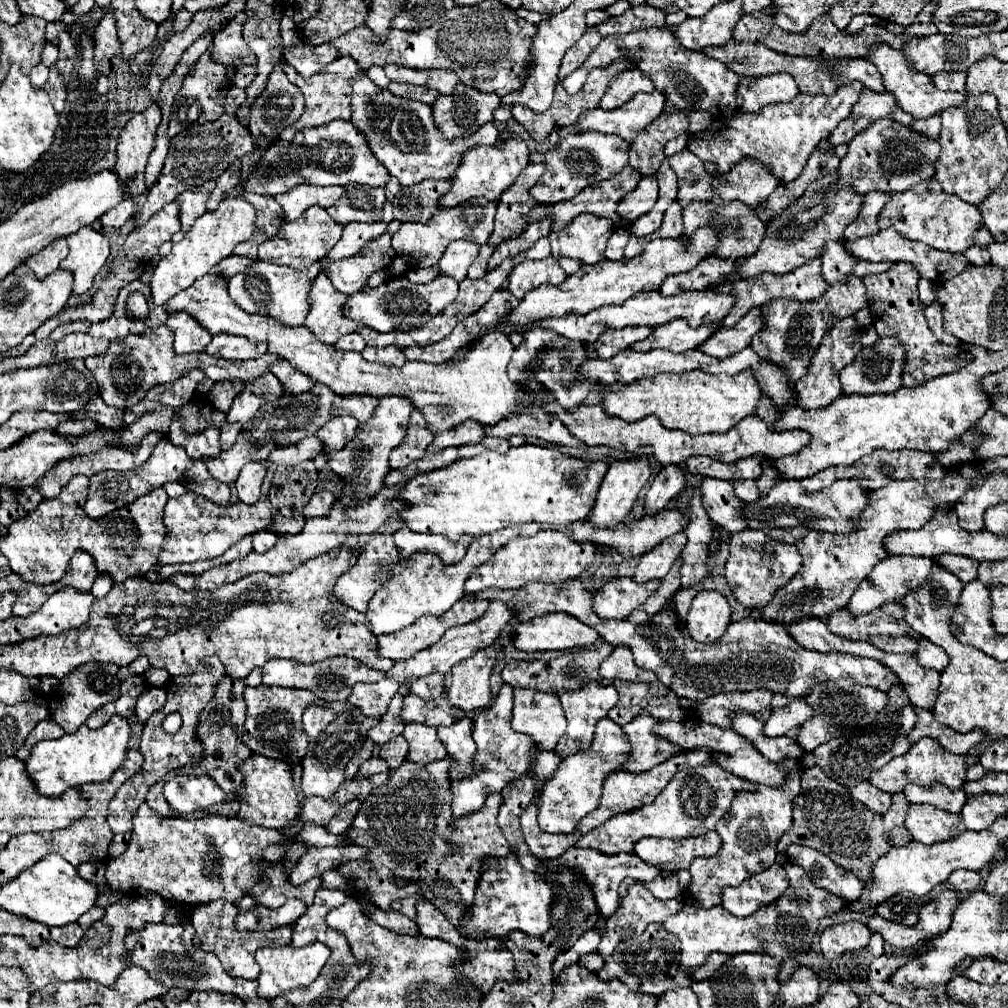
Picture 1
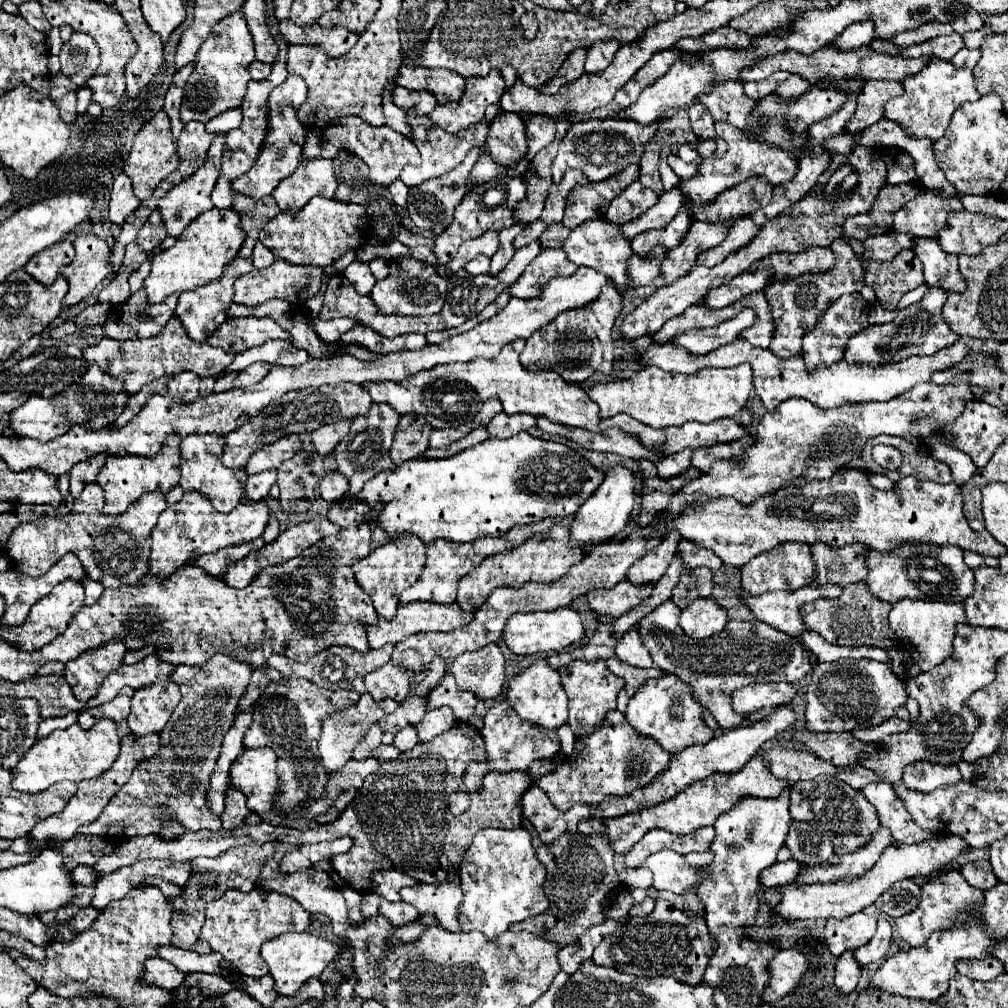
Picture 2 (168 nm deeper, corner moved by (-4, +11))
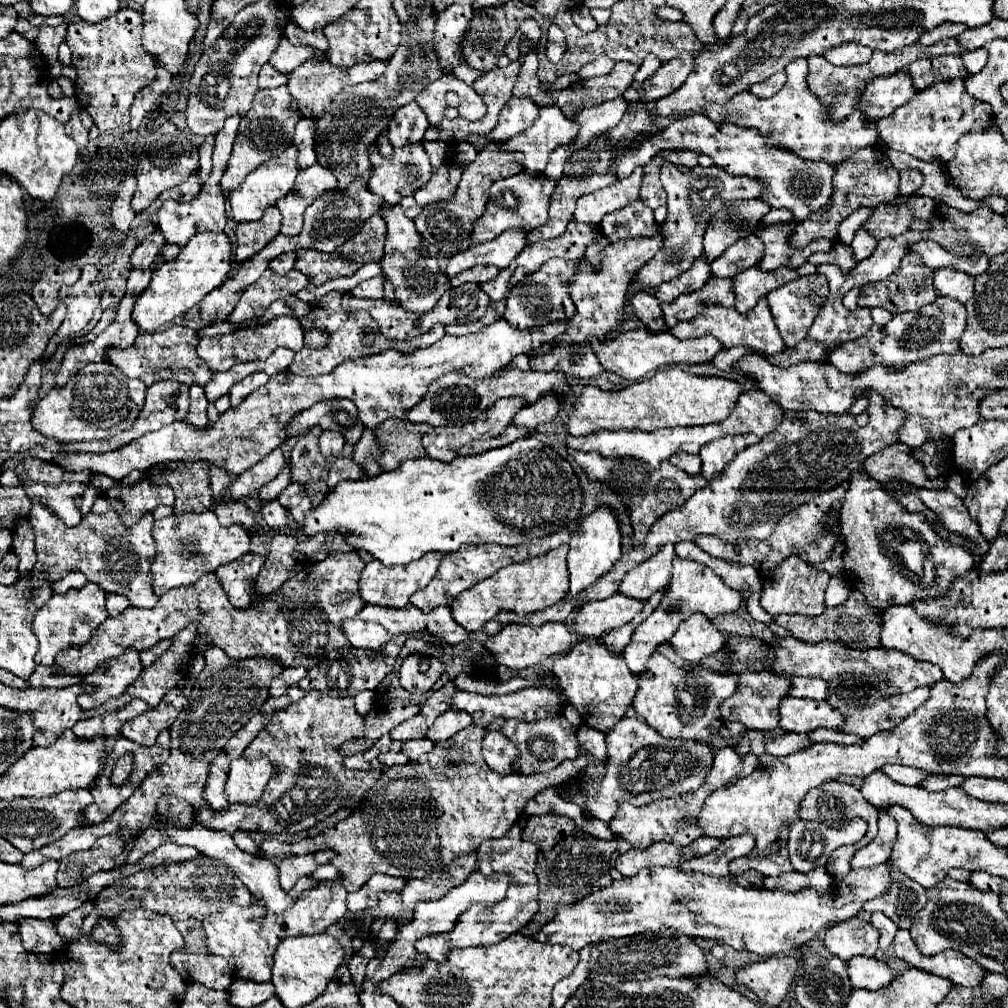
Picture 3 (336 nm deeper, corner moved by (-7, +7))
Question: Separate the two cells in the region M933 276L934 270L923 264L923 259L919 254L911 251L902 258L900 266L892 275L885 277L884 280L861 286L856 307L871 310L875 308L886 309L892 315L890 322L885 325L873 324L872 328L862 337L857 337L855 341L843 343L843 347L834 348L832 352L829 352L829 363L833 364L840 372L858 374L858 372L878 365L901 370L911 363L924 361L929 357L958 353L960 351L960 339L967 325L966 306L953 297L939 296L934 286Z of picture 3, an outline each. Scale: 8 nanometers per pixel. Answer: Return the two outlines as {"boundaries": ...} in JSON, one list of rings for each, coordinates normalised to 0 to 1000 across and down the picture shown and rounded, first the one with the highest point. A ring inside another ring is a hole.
{"boundaries":[[[[904,249],[895,256],[891,267],[878,275],[877,278],[863,280],[854,284],[853,292],[850,295],[850,304],[867,308],[868,306],[879,307],[885,313],[889,310],[908,310],[925,301],[932,294],[927,284],[927,268],[916,262],[912,252]]],[[[931,294],[911,309],[886,311],[881,321],[866,321],[855,334],[836,340],[836,344],[822,349],[822,360],[839,371],[851,371],[871,362],[894,367],[904,360],[917,358],[922,354],[950,350],[958,322],[957,302],[945,295]]]]}

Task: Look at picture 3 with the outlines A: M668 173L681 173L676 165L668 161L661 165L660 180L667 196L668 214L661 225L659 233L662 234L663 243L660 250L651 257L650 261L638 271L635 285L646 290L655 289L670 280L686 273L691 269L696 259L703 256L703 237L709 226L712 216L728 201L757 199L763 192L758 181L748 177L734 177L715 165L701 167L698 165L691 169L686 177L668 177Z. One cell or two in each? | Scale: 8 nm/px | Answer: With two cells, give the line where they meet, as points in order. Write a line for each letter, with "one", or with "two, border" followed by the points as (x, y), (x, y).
A: one

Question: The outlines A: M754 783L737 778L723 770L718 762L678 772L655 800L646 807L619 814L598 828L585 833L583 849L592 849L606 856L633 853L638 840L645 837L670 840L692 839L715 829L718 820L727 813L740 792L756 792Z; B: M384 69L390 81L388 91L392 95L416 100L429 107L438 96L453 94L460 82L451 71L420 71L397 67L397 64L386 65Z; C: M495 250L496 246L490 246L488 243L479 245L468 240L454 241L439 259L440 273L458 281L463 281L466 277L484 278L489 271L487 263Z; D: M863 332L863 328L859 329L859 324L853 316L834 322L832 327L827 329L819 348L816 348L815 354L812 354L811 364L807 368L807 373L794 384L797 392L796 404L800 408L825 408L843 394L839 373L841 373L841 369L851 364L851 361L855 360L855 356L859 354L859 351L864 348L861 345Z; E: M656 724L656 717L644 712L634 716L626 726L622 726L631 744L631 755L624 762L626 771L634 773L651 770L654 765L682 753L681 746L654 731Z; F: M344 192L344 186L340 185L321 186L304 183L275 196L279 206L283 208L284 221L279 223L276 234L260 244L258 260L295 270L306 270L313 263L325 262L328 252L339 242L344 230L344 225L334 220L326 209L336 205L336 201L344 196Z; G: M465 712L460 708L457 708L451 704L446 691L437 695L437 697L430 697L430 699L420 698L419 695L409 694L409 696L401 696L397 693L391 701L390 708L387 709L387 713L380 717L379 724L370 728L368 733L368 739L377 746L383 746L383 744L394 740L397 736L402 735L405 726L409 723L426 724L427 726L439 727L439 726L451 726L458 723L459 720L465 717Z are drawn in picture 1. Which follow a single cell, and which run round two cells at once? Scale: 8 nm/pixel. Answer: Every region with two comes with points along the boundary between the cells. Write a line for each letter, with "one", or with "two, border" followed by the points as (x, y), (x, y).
A: one
B: two, border (390, 82), (395, 81), (401, 84), (410, 83), (413, 86), (430, 87), (439, 95)
C: two, border (480, 245), (478, 253), (468, 268), (468, 276)
D: one
E: one
F: two, border (325, 209), (321, 206), (312, 206), (297, 219), (284, 221)
G: two, border (404, 697), (400, 715), (406, 724)

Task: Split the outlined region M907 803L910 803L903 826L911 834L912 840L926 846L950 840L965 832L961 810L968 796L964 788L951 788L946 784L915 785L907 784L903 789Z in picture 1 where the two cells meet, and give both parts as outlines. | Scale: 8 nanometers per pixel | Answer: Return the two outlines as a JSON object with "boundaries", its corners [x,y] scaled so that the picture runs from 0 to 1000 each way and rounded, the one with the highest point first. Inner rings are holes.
{"boundaries":[[[[900,778],[896,783],[900,797],[924,798],[936,805],[952,807],[960,790],[956,782],[943,782],[938,778]]],[[[918,797],[903,798],[896,819],[905,833],[919,839],[947,831],[958,822],[953,807],[936,805]]]]}

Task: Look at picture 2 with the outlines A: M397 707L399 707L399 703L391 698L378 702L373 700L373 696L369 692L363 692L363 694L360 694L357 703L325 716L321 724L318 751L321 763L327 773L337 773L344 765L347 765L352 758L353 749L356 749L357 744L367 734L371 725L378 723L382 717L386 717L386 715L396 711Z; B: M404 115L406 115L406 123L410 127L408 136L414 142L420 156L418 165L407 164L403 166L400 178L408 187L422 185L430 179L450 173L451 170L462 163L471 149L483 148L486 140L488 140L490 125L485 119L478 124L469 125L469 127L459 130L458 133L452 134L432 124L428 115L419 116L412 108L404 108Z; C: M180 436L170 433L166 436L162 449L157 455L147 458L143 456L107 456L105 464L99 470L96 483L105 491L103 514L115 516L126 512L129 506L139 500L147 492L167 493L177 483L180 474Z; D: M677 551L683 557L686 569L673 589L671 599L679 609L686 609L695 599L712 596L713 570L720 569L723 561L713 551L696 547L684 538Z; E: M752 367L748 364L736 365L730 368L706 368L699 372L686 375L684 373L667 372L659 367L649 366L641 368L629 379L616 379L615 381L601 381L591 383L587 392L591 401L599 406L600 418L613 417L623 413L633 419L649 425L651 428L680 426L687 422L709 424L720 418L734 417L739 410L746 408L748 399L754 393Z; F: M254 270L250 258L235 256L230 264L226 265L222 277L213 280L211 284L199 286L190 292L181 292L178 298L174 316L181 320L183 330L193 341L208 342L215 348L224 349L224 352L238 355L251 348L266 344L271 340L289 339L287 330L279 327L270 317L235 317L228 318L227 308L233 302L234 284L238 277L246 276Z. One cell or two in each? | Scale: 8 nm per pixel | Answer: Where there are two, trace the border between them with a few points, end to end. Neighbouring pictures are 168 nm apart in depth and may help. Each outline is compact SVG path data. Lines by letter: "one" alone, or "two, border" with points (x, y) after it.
A: one
B: one
C: one
D: two, border (686, 568), (707, 566), (712, 570)
E: one
F: two, border (228, 318), (211, 334), (207, 339), (208, 341)

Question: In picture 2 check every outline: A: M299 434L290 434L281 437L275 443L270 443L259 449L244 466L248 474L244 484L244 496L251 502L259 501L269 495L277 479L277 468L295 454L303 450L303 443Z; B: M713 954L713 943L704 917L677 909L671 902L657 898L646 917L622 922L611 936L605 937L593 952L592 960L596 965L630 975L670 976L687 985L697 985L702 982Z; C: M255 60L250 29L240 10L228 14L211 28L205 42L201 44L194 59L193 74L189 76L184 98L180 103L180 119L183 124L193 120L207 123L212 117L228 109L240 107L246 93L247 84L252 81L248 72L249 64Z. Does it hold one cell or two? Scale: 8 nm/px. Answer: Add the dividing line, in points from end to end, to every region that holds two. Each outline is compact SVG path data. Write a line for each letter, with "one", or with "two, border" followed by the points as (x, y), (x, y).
A: two, border (275, 470), (268, 469), (252, 473), (248, 476)
B: one
C: one

